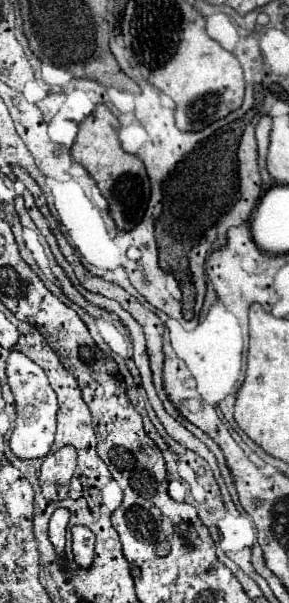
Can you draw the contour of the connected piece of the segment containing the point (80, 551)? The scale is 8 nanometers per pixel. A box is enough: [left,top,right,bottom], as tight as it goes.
[72,525,95,567]

